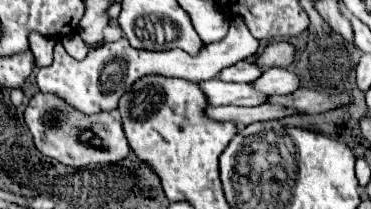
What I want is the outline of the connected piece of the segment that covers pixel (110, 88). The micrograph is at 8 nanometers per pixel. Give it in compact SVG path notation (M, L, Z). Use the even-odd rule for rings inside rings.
M241 16L237 20L231 20L229 32L223 40L207 44L197 56L191 56L183 50L165 50L165 52L151 52L151 50L137 50L129 44L129 40L121 38L117 42L103 42L97 48L91 48L89 54L83 60L73 60L61 42L55 44L55 58L51 66L39 68L37 72L37 86L41 92L61 96L69 106L77 108L85 114L97 114L97 112L111 112L117 108L119 98L141 78L141 76L171 76L171 78L183 78L191 82L211 80L223 70L225 66L231 66L239 60L251 58L257 54L257 40L251 36L251 32L245 28L245 22Z

